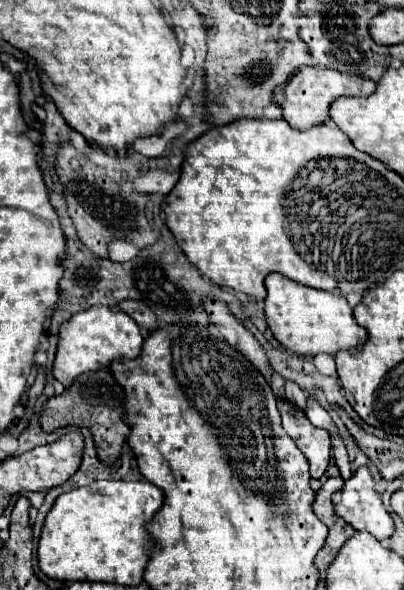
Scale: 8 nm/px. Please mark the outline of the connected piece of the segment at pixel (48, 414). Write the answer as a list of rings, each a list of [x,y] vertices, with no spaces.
[[[109,369],[83,373],[63,395],[51,397],[45,403],[45,409],[41,413],[41,427],[47,433],[61,429],[65,425],[87,427],[95,439],[99,459],[105,465],[113,465],[121,455],[127,435],[131,433],[131,427],[125,423],[125,405],[123,405],[125,395],[123,393],[125,393],[123,387],[115,381],[115,377]]]

